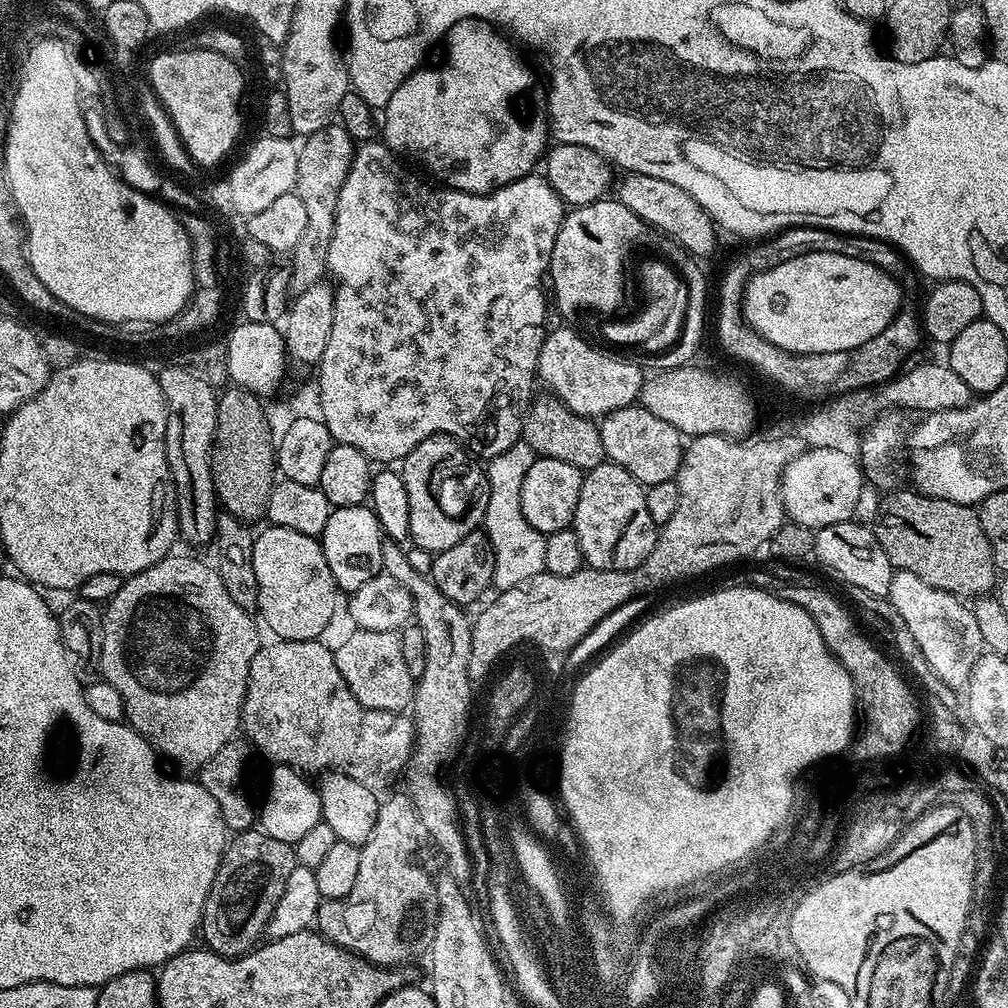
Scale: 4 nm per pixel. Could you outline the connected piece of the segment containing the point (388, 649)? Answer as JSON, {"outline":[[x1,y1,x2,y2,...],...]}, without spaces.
{"outline":[[352,630,352,633,341,642,335,645,334,655,338,674,342,674,346,686,354,698,370,710,384,710,403,713,411,705,414,699,414,678,410,670,406,670,406,658,402,658,402,642,400,641,400,632,387,632,386,630]]}

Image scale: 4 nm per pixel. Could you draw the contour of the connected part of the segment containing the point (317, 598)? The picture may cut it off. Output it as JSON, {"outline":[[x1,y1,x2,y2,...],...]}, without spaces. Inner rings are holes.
{"outline":[[264,526,254,536,254,578,258,578,258,616,268,623,273,637,281,640,314,640,323,637,328,623,336,616,336,596,338,589,334,574,326,562,324,545,315,536,298,534,298,530,286,530,286,526]]}

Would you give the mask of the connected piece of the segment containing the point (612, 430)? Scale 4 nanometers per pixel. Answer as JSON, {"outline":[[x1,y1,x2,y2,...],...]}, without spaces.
{"outline":[[633,406,614,410,599,421,598,427,605,457,611,463,622,466,622,470,626,470,639,484,647,486,676,479,685,445,680,444,682,433,670,426,670,422,662,422,662,418,650,414,650,410,643,406]]}

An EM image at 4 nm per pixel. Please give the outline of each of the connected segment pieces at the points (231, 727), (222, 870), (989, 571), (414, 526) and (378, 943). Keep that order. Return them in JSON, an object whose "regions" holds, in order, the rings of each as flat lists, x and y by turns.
{"regions":[[[176,555,164,556,154,566,127,577,121,583,118,594,114,594,114,598,107,601,106,607,103,609,104,629,102,630,100,675,107,684,114,686,114,690,118,690,118,694,122,694,124,720,132,725,135,732,142,734,142,738,147,740,165,761,173,760,180,768,199,770,204,767,206,762,210,762,210,758,214,758,214,754,218,754,218,750,222,750,222,746,226,746,226,742,237,739,238,733,241,731,240,711,246,694,250,662,262,646,262,639,260,640,260,632,256,629,257,621,254,619,253,613,242,610,242,606,238,606,238,602,232,601,230,594,226,591,226,586,222,586,222,578,211,563,203,564,202,561,195,560,192,556]],[[249,830,246,832,238,832,235,833,229,839,228,843,224,846,224,853,222,854,222,858,220,859,220,865,218,866,218,870,216,871,216,877,214,878,214,882,212,883,212,889,210,890,210,894,206,898,206,902,204,903,204,919,202,921,202,936,204,932,204,940,203,943,206,945,209,952,216,952,219,956,226,956,229,958,235,958,238,956,245,956,247,952,252,951,253,948,257,947,261,943,262,937,267,933,268,923,270,922,270,918,274,914,274,910,278,906,278,902,282,898,282,894,286,890,286,882,290,879,290,873,298,867,298,863,296,861,296,849,291,844,287,844,286,842,278,842,278,838,270,838,270,834,266,834,263,830]],[[915,490,896,492,877,506,876,521,870,527,893,569,918,574,922,582,961,598,979,598,997,587,990,544,973,505,930,498]],[[431,436,426,442,418,442,414,450,402,461,402,475,406,494,410,498,410,540,415,547,430,553,450,550,450,546,462,542,466,534,477,531,484,523,488,501,488,473,464,453,455,436]],[[407,795,392,796,387,801,381,803,378,814,376,815,376,825,372,831,372,837,368,839,360,848,360,861,358,862,358,878,354,878,354,890,346,894,341,900,324,900,320,905,316,915,315,927,326,930,328,939,334,941,340,948,345,948,348,952,353,952,355,956,361,956,364,960,369,960,371,964,383,964,385,966,408,966,411,960,416,960,420,955,427,953,432,946,432,940,436,936,436,915,440,913,440,903,436,897,435,879,428,877,428,872,416,861,416,830,418,832,418,821,415,806]]]}

